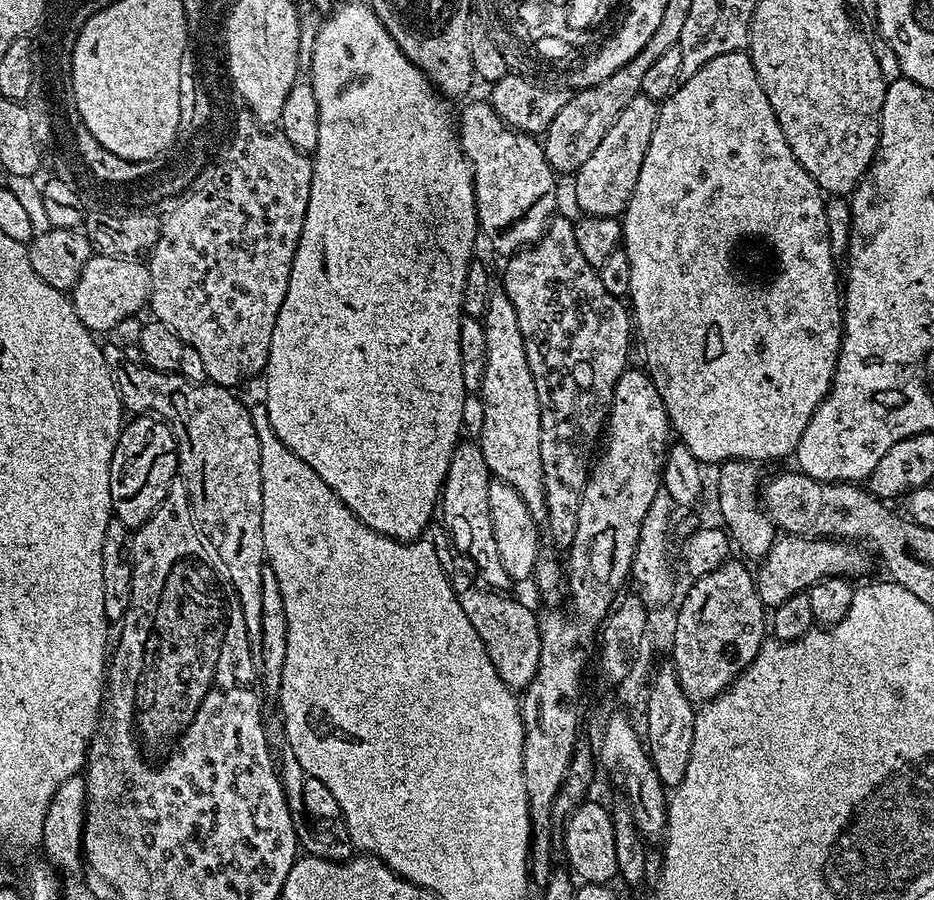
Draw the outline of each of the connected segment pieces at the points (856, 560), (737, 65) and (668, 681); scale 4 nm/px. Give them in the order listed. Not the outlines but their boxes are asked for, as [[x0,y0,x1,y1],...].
[[755,538,864,610],[622,51,844,465],[646,671,698,790]]

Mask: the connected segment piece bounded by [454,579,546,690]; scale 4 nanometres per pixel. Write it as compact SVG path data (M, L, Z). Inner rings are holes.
M457 579L454 587L462 610L466 610L466 618L470 618L470 626L474 626L474 630L478 630L478 638L482 638L482 642L486 646L486 654L494 662L494 668L498 670L500 677L513 690L528 688L531 684L533 687L539 681L542 665L546 659L542 634L540 633L541 617L539 615L536 617L526 605L519 604L518 601L504 596L508 594L501 594L499 591L489 590L484 586L475 588L468 580L459 581Z

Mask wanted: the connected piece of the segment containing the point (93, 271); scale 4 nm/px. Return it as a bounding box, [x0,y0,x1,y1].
[70,254,151,336]

